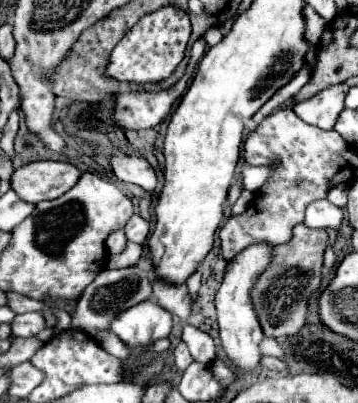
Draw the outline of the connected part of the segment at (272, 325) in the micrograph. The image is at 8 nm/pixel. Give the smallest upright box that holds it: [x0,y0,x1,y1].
[253,223,329,339]

